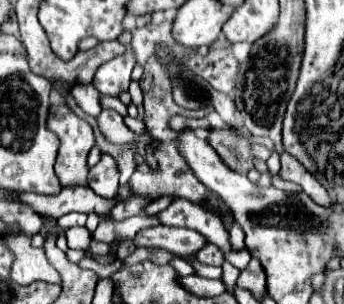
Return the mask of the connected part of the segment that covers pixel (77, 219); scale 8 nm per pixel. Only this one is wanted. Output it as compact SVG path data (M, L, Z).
M68 213L68 215L64 215L64 217L58 219L58 227L62 231L66 231L66 227L70 229L74 225L84 225L84 223L86 223L86 215L82 215L82 213Z

